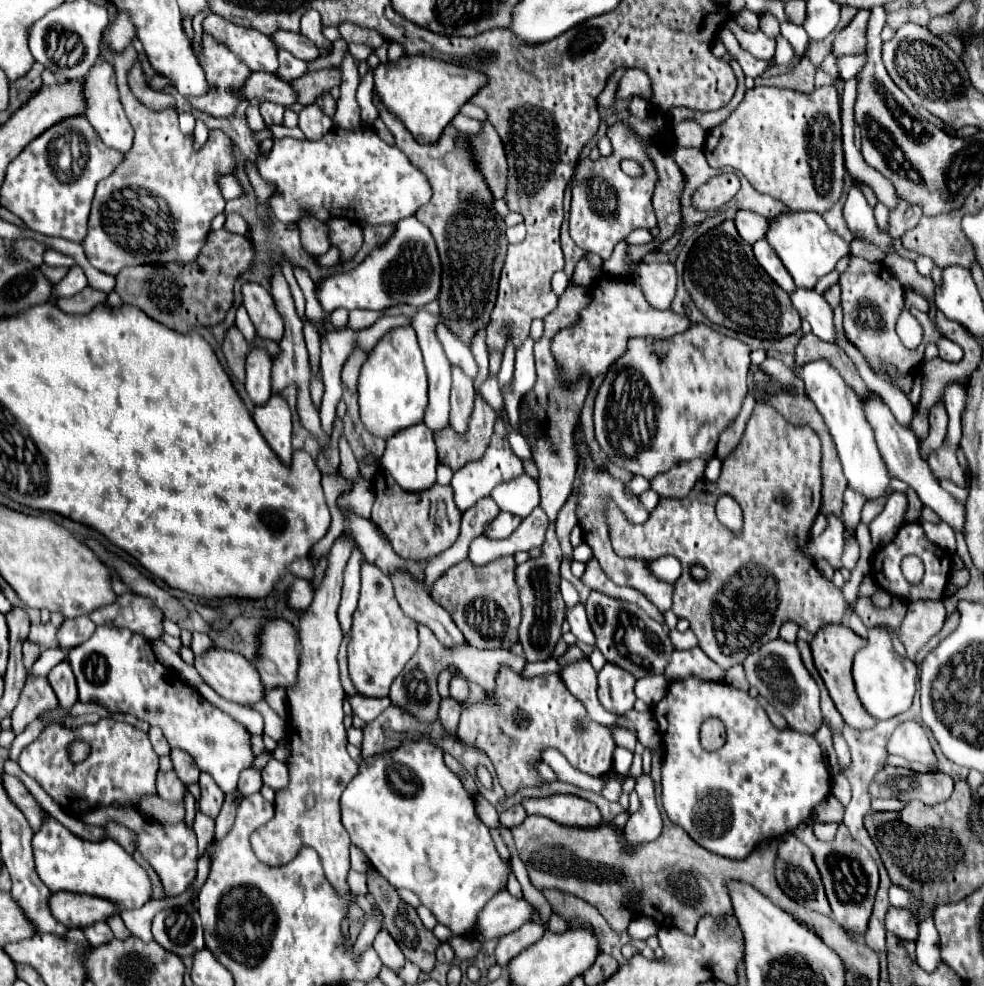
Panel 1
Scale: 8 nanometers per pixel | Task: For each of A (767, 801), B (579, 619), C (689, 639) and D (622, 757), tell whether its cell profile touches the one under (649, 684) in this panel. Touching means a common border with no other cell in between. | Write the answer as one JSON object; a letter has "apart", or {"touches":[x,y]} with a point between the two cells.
{"A":{"touches":[663,696]},"B":"apart","C":"apart","D":"apart"}

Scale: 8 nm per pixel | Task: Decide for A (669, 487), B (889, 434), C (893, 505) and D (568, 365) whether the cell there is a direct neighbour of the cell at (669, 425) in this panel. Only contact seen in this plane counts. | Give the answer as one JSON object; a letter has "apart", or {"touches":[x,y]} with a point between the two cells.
{"A":{"touches":[679,463]},"B":"apart","C":"apart","D":{"touches":[645,336]}}

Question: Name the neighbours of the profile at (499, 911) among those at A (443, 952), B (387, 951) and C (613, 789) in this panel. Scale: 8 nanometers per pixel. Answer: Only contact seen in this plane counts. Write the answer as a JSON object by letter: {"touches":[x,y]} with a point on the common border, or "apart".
{"A":"apart","B":"apart","C":"apart"}

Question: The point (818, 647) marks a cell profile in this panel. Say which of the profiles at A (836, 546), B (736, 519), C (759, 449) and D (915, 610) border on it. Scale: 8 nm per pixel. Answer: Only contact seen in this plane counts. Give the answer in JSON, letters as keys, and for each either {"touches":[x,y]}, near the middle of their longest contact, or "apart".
{"A":"apart","B":"apart","C":{"touches":[827,624]},"D":"apart"}

